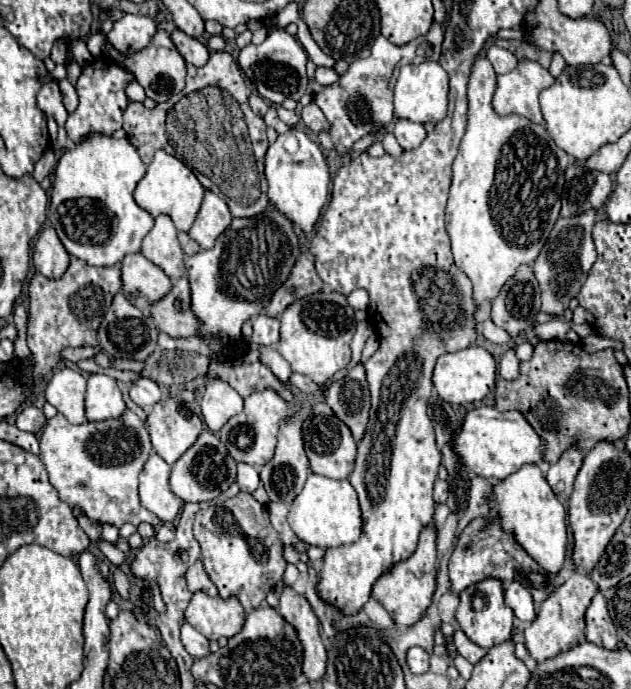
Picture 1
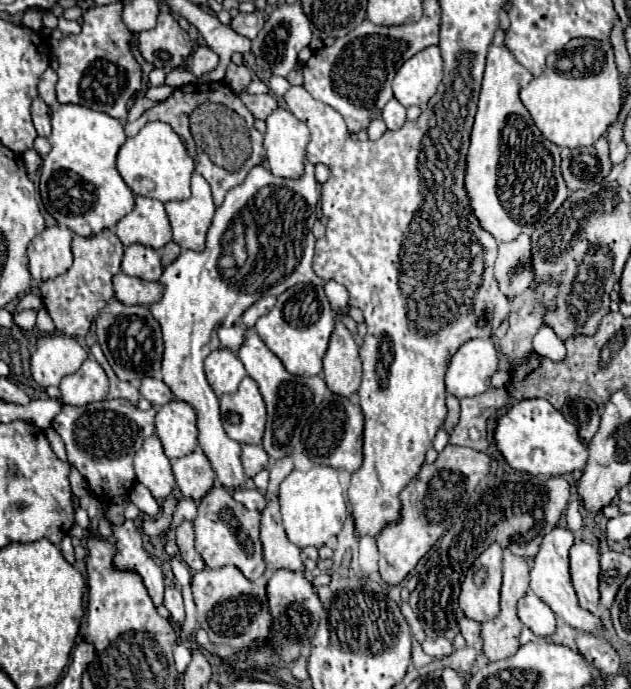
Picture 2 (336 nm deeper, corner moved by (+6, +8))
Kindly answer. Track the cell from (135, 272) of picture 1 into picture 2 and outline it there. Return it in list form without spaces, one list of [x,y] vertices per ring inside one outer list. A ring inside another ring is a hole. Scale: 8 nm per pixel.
[[[131,244],[129,248],[125,248],[121,272],[125,272],[127,276],[137,276],[141,280],[157,282],[163,274],[163,266],[161,266],[159,254],[153,248]]]

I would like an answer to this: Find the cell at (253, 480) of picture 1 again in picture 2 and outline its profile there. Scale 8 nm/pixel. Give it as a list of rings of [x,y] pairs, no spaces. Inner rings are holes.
[[[245,444],[241,448],[241,462],[243,462],[243,470],[249,478],[253,478],[257,472],[261,472],[263,468],[267,468],[269,464],[269,456],[261,446],[251,446]]]

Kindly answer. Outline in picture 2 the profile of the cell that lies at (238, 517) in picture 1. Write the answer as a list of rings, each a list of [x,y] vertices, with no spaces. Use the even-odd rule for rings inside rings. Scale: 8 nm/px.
[[[215,484],[211,492],[199,502],[199,514],[193,520],[195,524],[195,548],[205,560],[207,568],[223,568],[227,564],[237,566],[243,576],[255,582],[263,570],[263,554],[261,554],[261,540],[259,540],[259,512],[249,512],[241,502],[235,502],[229,490],[221,484]]]

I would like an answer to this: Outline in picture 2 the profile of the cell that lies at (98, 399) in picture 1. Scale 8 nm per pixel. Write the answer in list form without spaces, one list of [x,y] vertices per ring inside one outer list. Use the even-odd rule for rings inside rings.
[[[87,358],[83,366],[61,380],[61,402],[71,406],[85,406],[91,402],[105,400],[109,392],[109,380],[105,370],[93,360]]]

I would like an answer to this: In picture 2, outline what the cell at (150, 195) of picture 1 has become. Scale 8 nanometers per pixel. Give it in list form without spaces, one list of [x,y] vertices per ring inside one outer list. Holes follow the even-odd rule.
[[[149,122],[141,132],[129,138],[117,154],[117,170],[133,194],[149,196],[159,202],[187,200],[191,196],[189,182],[193,174],[193,158],[181,138],[165,122]]]

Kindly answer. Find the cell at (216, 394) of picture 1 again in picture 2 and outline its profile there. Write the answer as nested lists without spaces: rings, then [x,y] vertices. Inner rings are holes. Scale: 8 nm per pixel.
[[[219,348],[205,358],[205,374],[215,396],[221,398],[223,394],[235,394],[247,372],[231,350]]]

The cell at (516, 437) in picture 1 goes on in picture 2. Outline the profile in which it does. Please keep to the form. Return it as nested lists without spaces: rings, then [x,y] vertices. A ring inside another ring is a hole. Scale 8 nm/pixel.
[[[543,398],[521,400],[513,404],[501,418],[497,418],[493,438],[505,462],[513,470],[531,476],[571,474],[575,470],[581,470],[587,460],[587,448],[581,444],[575,426],[569,424],[563,414]]]

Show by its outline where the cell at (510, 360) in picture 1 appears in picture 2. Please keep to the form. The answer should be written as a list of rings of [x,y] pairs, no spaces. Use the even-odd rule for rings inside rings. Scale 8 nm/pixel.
[[[489,388],[479,396],[461,400],[461,420],[449,436],[449,444],[465,446],[487,454],[487,420],[505,406],[505,388]]]

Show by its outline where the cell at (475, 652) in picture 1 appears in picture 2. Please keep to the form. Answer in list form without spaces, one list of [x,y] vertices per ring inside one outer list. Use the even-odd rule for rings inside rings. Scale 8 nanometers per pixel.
[[[463,618],[463,620],[459,622],[459,628],[461,628],[461,634],[463,634],[467,646],[479,644],[479,632],[481,632],[481,626],[479,626],[477,622],[473,622],[473,620],[469,620],[469,618]]]

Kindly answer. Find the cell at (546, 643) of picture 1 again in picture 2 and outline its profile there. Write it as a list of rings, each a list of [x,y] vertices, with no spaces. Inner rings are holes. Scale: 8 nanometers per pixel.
[[[577,542],[571,548],[571,584],[577,592],[581,608],[589,612],[597,612],[599,602],[599,590],[597,590],[597,578],[599,578],[599,552],[585,542]]]

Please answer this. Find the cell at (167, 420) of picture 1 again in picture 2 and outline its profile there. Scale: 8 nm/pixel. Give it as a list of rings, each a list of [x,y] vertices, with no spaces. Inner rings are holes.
[[[171,400],[159,408],[155,416],[155,432],[167,458],[181,458],[197,448],[195,420],[193,408],[181,400]]]

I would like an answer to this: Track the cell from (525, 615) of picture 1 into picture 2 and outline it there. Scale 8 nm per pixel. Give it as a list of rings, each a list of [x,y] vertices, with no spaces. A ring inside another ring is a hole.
[[[531,590],[519,600],[519,620],[531,628],[537,636],[549,636],[555,632],[555,614],[553,610],[537,598]]]

